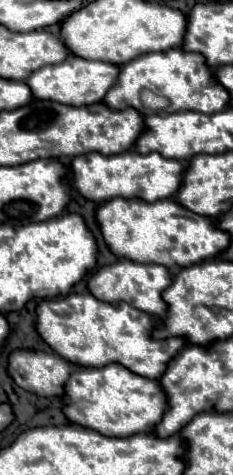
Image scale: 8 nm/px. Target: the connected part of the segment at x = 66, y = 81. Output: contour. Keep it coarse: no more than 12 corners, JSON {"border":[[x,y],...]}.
{"border":[[75,54],[27,78],[35,98],[101,102],[119,66]]}

